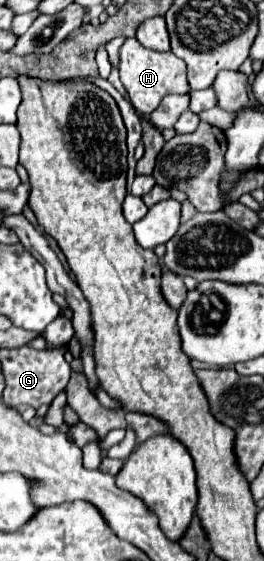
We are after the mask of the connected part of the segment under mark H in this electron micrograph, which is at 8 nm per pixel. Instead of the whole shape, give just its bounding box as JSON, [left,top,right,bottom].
[118,38,190,116]

